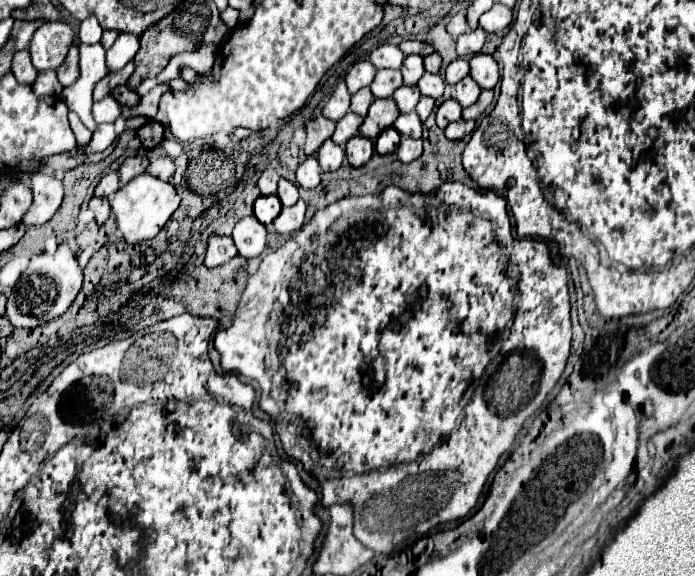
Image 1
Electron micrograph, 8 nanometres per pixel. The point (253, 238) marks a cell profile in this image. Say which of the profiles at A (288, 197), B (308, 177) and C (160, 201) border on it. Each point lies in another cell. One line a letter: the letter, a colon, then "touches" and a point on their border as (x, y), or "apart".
A: apart
B: apart
C: apart

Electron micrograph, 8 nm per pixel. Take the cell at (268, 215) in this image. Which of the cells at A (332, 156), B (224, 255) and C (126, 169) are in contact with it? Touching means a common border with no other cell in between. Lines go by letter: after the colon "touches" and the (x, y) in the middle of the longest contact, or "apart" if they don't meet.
A: apart
B: apart
C: apart

